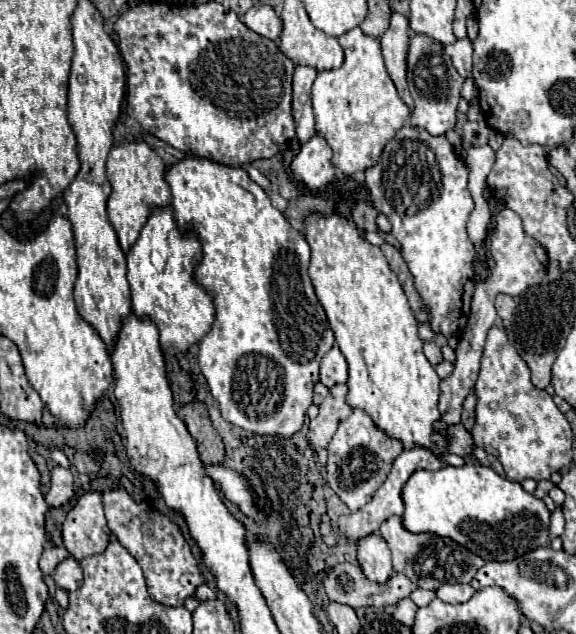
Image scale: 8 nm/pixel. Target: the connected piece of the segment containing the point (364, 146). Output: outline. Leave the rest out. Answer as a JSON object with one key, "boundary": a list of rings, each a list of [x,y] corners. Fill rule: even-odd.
{"boundary":[[[354,28],[338,38],[344,50],[344,64],[338,70],[318,72],[312,86],[312,106],[316,130],[328,140],[334,156],[332,164],[346,176],[364,172],[380,158],[384,144],[408,124],[410,108],[400,98],[392,78],[386,72],[380,42],[374,36]]]}

